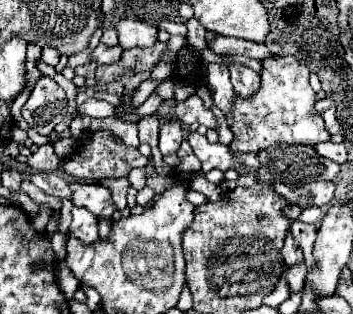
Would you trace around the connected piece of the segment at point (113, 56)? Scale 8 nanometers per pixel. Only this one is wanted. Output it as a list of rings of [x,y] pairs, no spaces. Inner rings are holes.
[[[99,44],[93,52],[91,52],[91,62],[97,62],[97,64],[113,64],[119,60],[123,48],[121,46],[105,46],[105,44]]]

